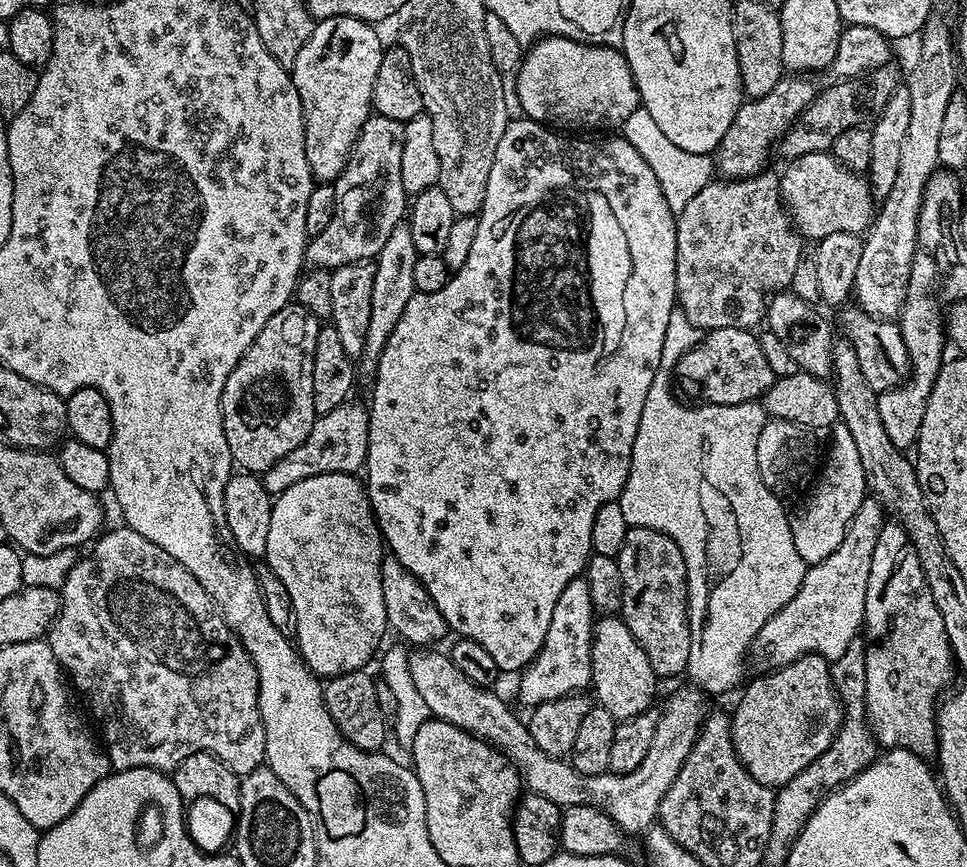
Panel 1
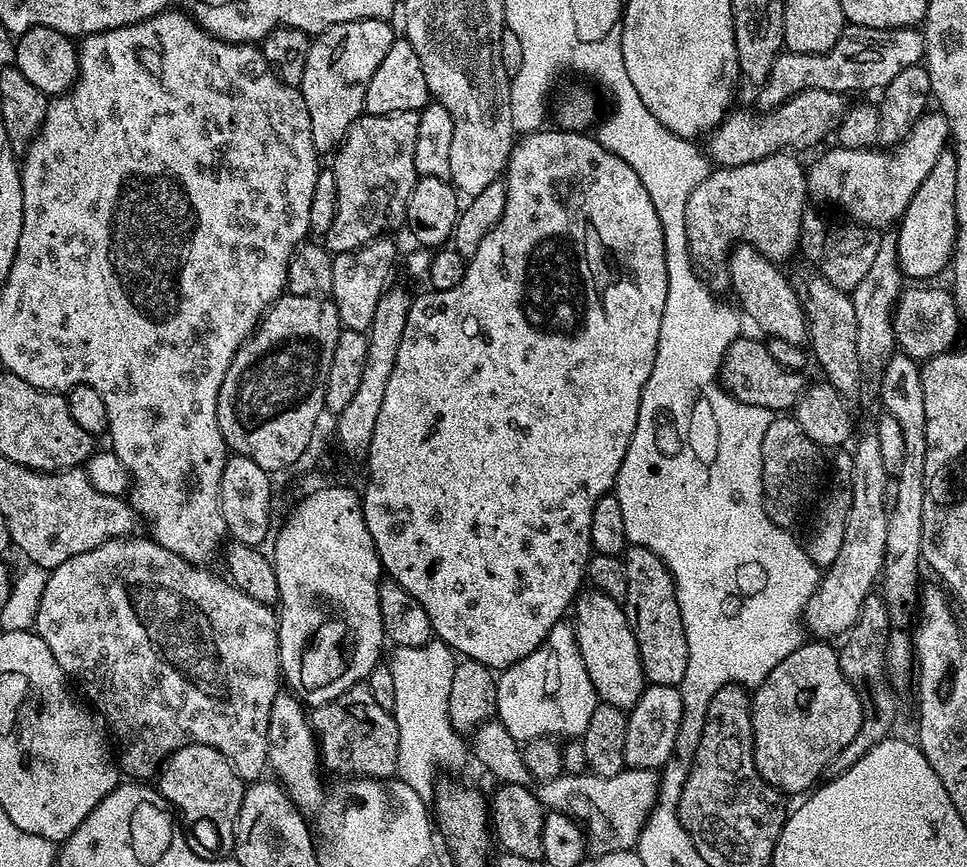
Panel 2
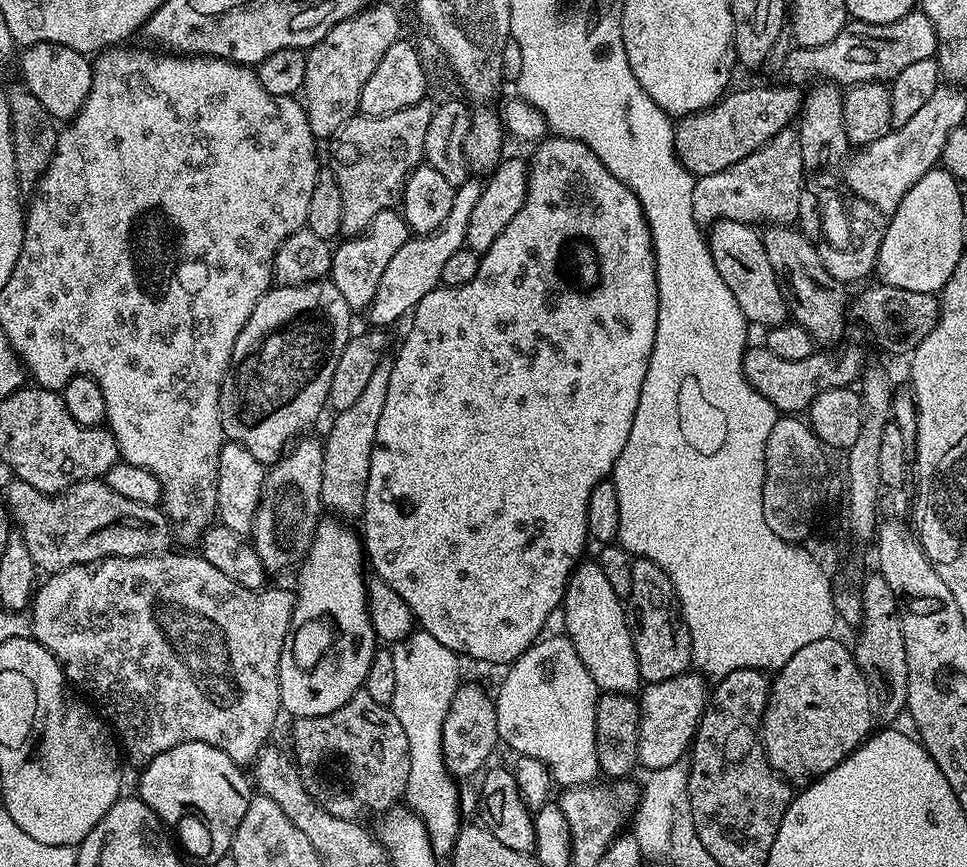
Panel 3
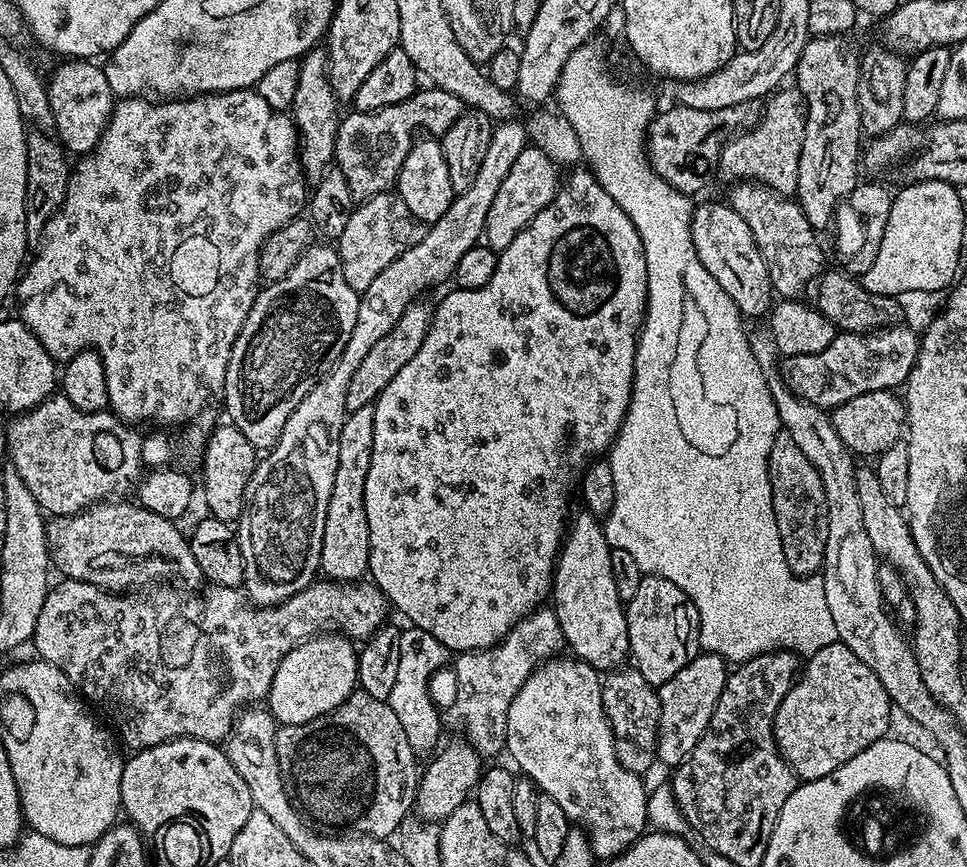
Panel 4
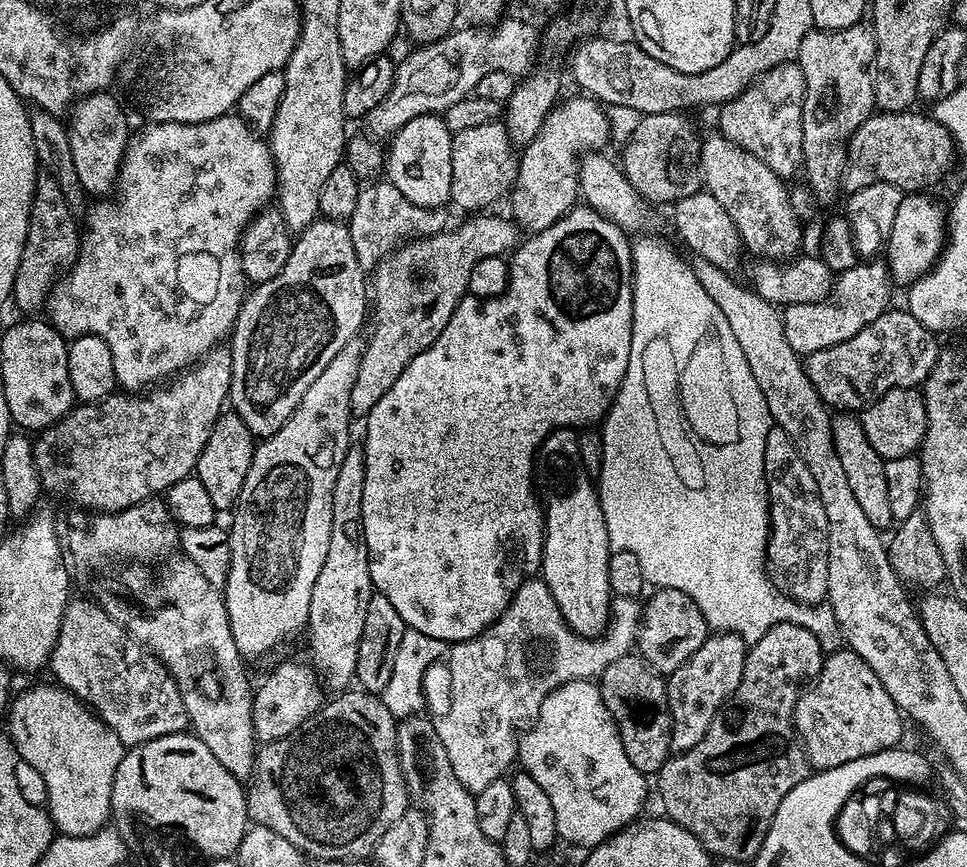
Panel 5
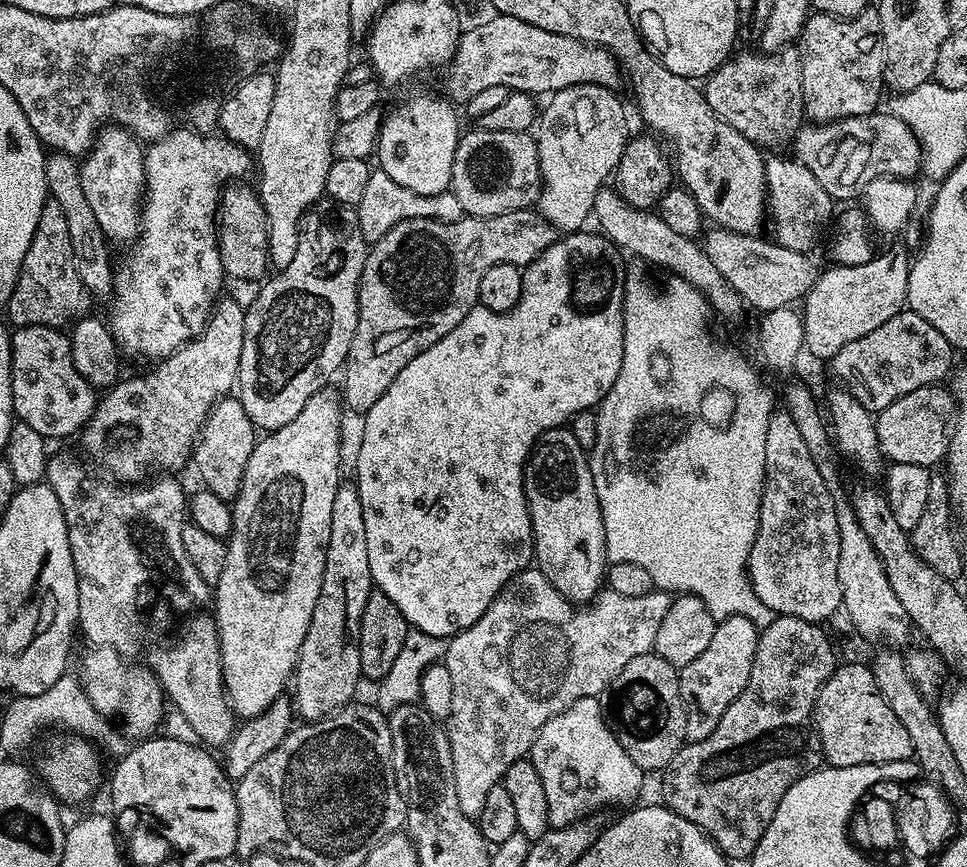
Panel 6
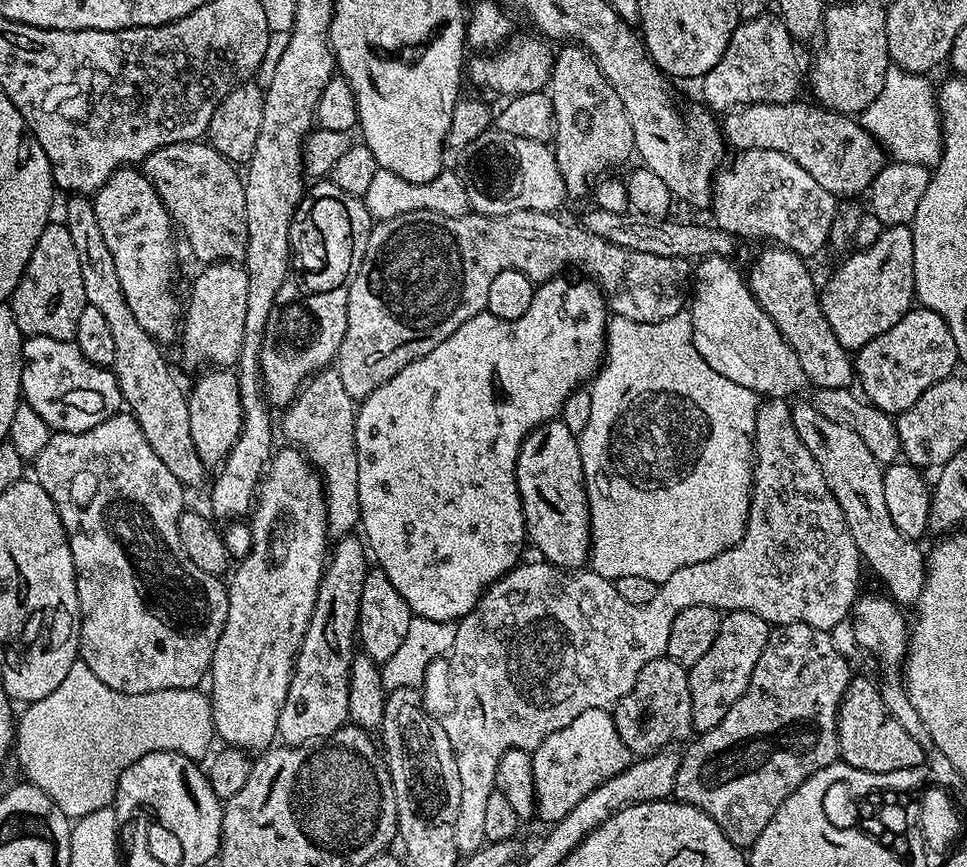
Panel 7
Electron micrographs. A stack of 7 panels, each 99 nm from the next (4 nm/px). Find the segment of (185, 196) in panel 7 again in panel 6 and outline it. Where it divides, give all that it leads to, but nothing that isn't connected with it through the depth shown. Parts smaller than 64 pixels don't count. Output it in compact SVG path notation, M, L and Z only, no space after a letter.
M236 188L223 193L218 209L218 239L220 241L220 264L225 273L236 280L260 282L269 275L268 219L259 195L248 188Z

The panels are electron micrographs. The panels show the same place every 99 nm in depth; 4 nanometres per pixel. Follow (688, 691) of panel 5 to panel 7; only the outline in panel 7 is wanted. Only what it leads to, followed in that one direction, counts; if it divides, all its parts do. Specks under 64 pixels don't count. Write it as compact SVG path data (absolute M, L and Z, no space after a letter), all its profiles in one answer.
M728 612L721 619L718 638L714 638L710 650L688 669L692 727L697 733L714 730L714 726L726 718L726 710L742 698L750 674L754 674L754 666L758 666L758 654L766 647L769 631L768 621L753 612Z

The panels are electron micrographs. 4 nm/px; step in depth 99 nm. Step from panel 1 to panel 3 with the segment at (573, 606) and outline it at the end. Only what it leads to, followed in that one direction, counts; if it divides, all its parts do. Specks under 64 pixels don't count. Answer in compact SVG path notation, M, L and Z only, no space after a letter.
M567 635L548 636L531 644L517 660L513 660L504 676L500 693L494 696L497 714L497 734L505 744L513 748L513 753L538 758L547 766L553 781L560 786L588 786L595 776L601 775L596 749L596 702L598 689L590 670L582 666L578 650L574 650Z

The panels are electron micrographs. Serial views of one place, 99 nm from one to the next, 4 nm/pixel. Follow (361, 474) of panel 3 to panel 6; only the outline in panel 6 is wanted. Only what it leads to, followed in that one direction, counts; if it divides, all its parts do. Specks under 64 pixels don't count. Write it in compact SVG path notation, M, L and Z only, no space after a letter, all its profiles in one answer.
M341 482L338 494L334 494L334 510L330 514L330 542L326 546L326 566L322 578L322 590L310 618L310 630L300 647L300 658L294 669L296 696L294 712L301 721L321 720L337 712L353 699L356 687L362 683L359 666L359 634L362 610L366 610L366 598L374 591L370 574L370 557L366 554L366 522L362 519L362 502L358 498L355 483Z

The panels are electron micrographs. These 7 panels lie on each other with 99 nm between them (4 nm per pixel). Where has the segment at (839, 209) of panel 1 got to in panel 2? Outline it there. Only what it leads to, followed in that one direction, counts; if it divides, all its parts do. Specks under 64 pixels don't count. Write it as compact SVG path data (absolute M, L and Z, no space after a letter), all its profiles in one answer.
M929 110L910 130L908 137L888 150L876 148L842 148L832 146L807 169L808 190L813 197L829 200L845 212L849 221L865 228L884 230L887 224L895 225L904 215L910 198L922 186L922 178L930 174L934 162L949 147L950 125L939 110Z

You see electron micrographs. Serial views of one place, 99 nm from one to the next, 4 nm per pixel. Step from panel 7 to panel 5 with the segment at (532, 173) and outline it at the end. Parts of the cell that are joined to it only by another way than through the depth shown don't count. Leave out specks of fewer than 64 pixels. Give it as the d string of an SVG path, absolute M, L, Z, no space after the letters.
M493 122L482 126L470 126L461 128L452 137L452 198L451 203L460 208L476 208L472 210L488 210L492 203L500 195L507 193L510 188L510 170L508 163L513 163L514 145L508 137L508 130L503 123Z

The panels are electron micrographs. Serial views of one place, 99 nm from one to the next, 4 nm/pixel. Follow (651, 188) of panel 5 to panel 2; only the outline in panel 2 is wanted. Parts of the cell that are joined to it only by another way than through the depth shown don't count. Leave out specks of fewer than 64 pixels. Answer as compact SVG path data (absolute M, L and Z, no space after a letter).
M811 88L794 94L794 98L782 102L777 108L756 112L729 111L724 121L707 137L706 155L713 165L733 168L770 158L779 152L796 150L792 148L812 148L835 133L846 111L844 100L841 93Z

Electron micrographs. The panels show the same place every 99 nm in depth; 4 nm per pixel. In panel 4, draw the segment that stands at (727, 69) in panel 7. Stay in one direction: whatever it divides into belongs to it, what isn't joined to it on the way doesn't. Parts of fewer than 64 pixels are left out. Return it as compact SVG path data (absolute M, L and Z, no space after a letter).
M784 86L767 97L764 106L765 108L762 108L756 123L751 128L741 131L725 144L720 155L718 172L729 176L729 181L765 184L766 187L773 188L780 195L791 197L798 186L798 158L802 154L802 138L806 130L804 96L800 93L799 88Z

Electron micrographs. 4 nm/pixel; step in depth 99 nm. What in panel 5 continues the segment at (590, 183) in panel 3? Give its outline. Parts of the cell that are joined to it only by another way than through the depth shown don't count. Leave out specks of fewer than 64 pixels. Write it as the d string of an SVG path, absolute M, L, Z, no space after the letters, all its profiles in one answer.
M577 206L566 213L554 226L546 230L529 235L511 253L508 266L508 289L501 296L495 296L489 300L479 300L476 296L467 295L461 300L460 304L454 310L450 322L446 322L446 330L438 334L438 338L402 374L398 374L398 382L382 394L378 406L370 410L366 417L368 429L364 432L364 441L362 447L364 450L364 469L366 470L366 486L362 486L362 526L364 527L364 537L366 538L366 550L368 551L368 565L370 566L370 578L372 579L373 589L379 595L390 598L390 603L394 610L402 616L402 622L407 627L418 630L422 634L430 634L430 638L448 641L449 645L458 644L462 640L472 640L475 636L480 636L490 627L495 620L506 610L506 606L512 601L514 595L528 579L535 577L540 571L542 562L542 550L544 549L544 514L541 501L536 501L538 497L537 489L534 487L534 465L536 463L536 452L540 449L541 442L546 439L555 428L565 426L592 426L595 422L603 421L608 415L608 408L612 405L612 400L616 396L616 391L620 388L622 378L626 374L626 366L630 362L630 338L632 337L632 244L630 243L629 233L624 232L614 222L610 222L602 214L598 214L594 209L587 206Z

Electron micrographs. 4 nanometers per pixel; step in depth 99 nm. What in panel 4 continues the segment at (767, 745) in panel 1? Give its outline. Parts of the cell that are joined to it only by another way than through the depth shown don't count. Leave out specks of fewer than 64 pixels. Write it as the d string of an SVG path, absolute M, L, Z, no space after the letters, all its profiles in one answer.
M837 642L822 646L822 650L803 661L802 671L776 711L774 738L780 747L780 755L801 781L817 780L831 776L842 762L850 762L850 758L854 758L854 754L862 754L866 746L885 739L892 724L892 712L892 699L886 694L886 686L878 682L878 674L874 674L874 670L870 670L854 650Z

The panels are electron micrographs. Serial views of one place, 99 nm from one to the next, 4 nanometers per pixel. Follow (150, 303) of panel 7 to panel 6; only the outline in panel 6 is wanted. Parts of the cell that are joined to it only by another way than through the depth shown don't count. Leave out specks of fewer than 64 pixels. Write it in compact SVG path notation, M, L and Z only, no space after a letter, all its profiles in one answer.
M104 126L96 133L92 148L79 161L82 191L109 241L137 239L144 195L144 153L141 141L126 128Z

